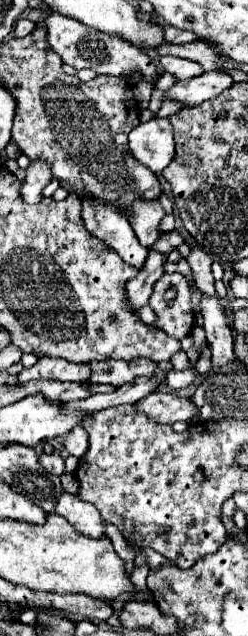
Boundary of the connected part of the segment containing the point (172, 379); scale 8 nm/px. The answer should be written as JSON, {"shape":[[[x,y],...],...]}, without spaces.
{"shape":[[[185,370],[185,372],[167,372],[165,376],[165,384],[171,388],[171,390],[179,390],[183,386],[189,386],[191,382],[195,380],[195,372],[193,370]]]}

